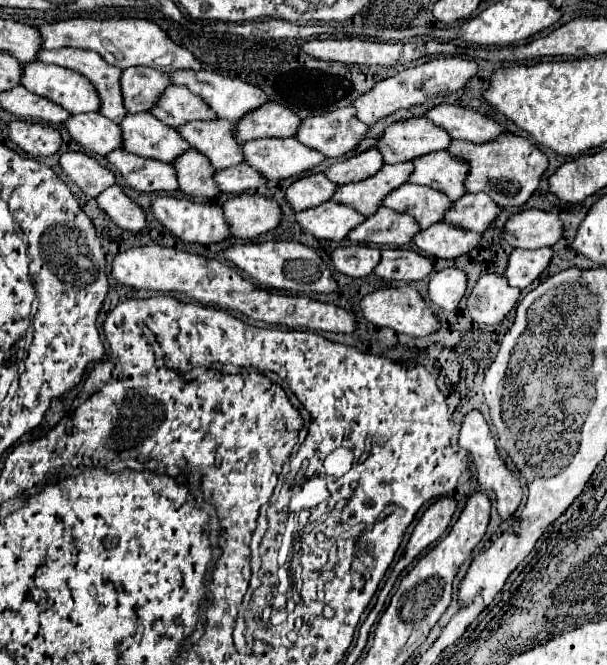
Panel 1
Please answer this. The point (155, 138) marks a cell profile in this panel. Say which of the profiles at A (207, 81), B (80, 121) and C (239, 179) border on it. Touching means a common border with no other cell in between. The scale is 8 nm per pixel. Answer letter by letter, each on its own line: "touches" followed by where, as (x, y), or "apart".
A: apart
B: touches (121, 135)
C: apart

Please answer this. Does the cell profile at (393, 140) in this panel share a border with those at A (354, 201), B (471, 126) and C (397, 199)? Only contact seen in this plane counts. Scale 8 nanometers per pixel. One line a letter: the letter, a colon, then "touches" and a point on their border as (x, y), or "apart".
A: touches (398, 162)
B: touches (440, 127)
C: apart

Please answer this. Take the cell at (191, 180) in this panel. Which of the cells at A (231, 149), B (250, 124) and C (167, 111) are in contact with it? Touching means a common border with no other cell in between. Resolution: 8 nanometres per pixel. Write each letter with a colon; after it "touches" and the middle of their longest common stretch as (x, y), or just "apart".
A: touches (204, 155)
B: apart
C: apart

